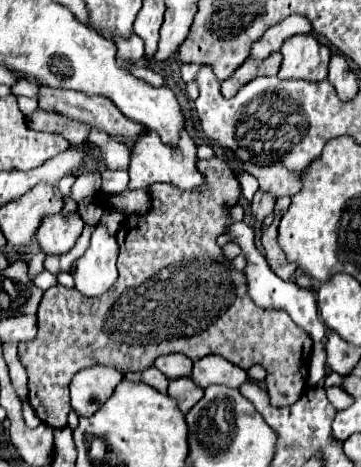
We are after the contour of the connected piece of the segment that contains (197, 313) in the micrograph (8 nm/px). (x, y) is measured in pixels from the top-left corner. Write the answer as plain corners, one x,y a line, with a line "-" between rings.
217,156
211,160
199,160
199,172
207,178
203,186
195,190
177,190
171,184
153,184
147,188
151,194
151,210
147,210
147,214
129,214
123,218
115,234
119,242
119,278
107,294
87,298
79,294
79,290
69,290
61,284
43,292
37,310
39,332
33,340
19,344
19,360
29,376
29,404
43,424
55,430
67,426
67,416
71,412
69,384
79,370
103,364
121,374
141,372
153,366
155,358
171,352
181,352
193,362
207,354
219,354
243,370
261,364
267,370
271,406
277,408
295,404
303,394
309,374
307,358
311,358
313,348
309,334
299,328
287,312
255,306
247,294
247,278
243,278
243,272
239,274
233,270
217,244
217,238
225,234
227,226
233,222
229,210
239,202
241,186
227,162

